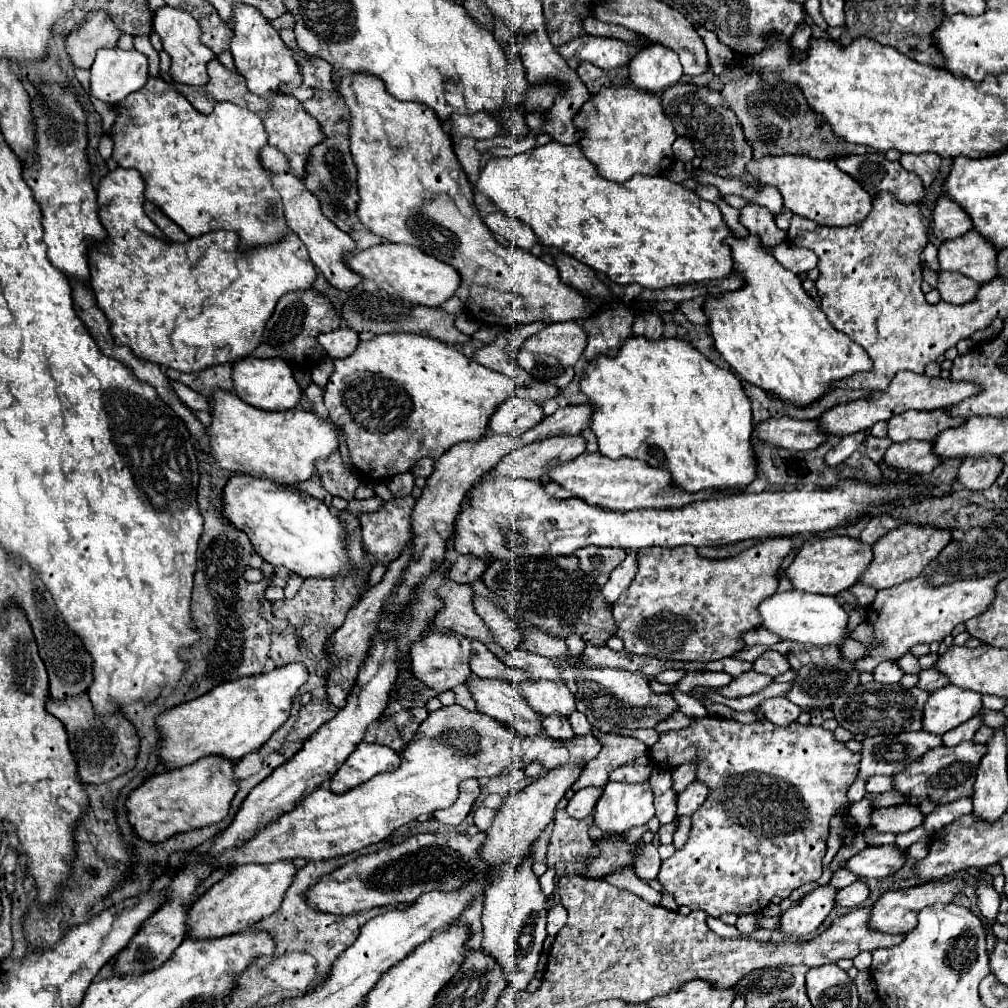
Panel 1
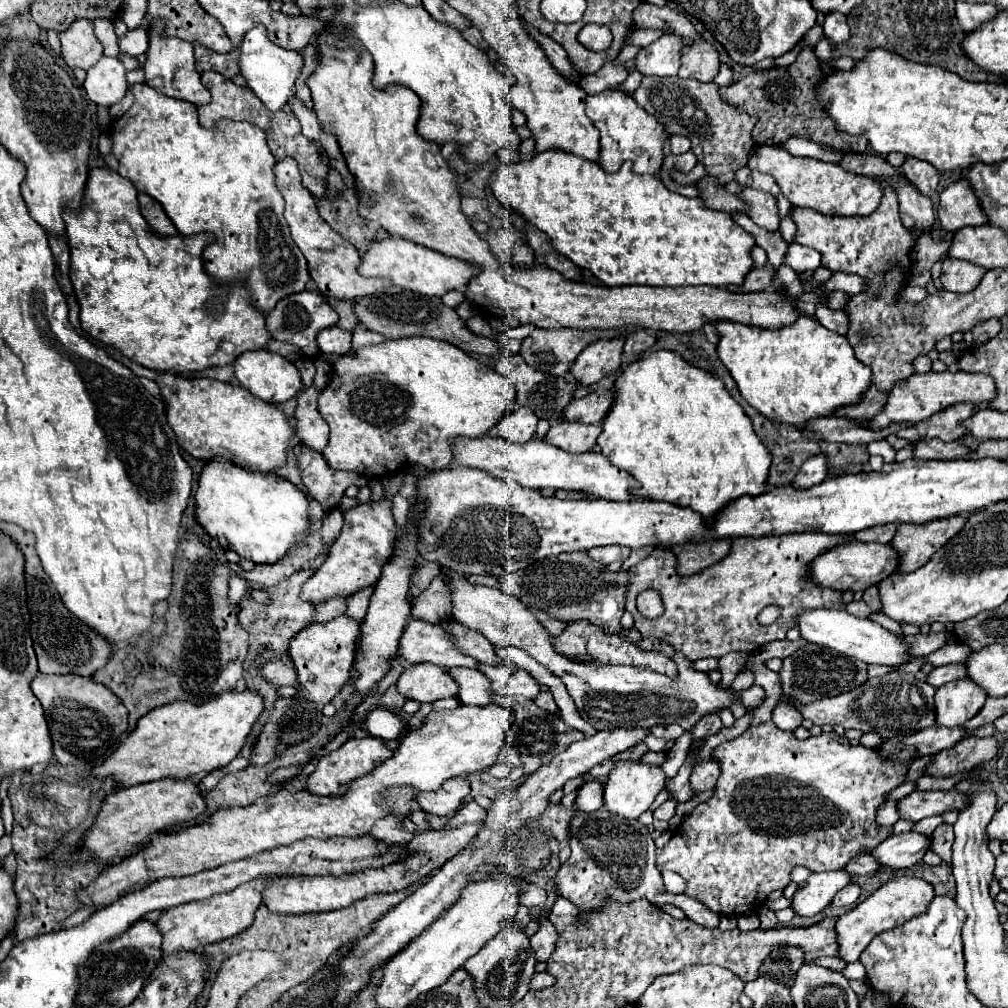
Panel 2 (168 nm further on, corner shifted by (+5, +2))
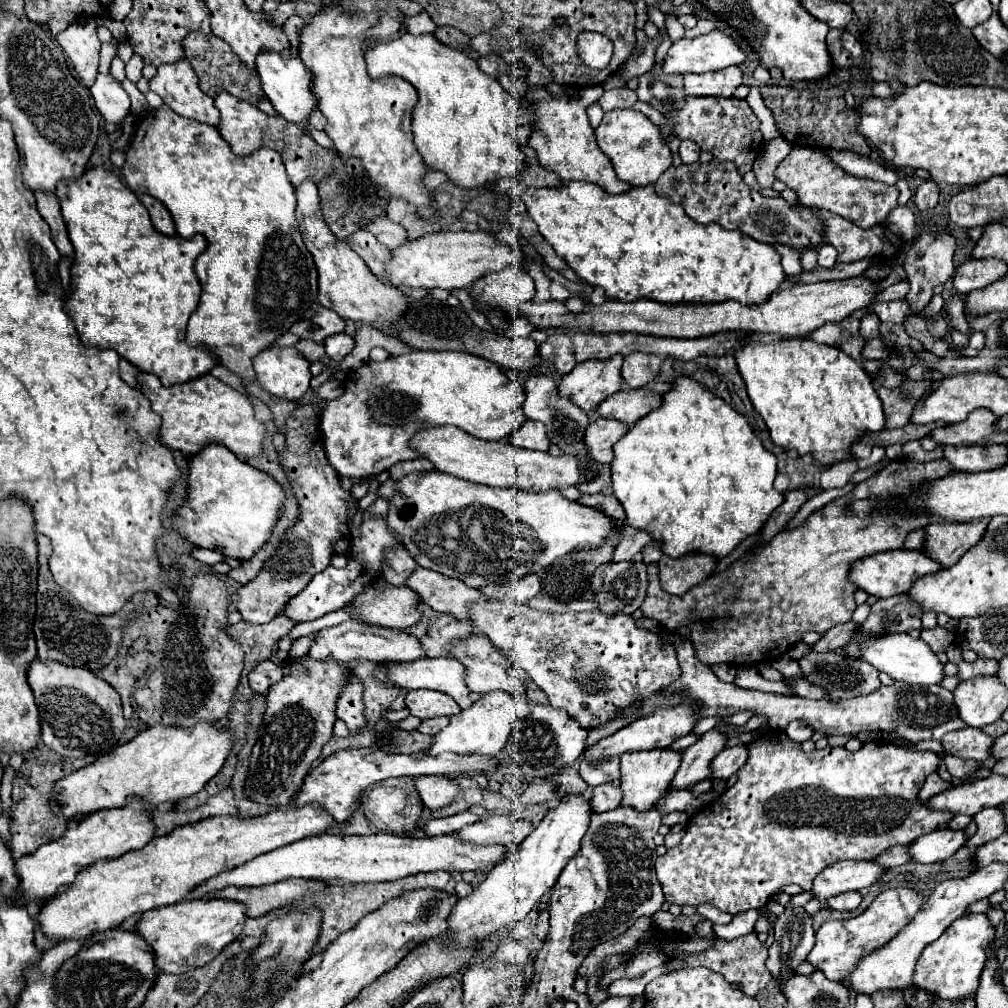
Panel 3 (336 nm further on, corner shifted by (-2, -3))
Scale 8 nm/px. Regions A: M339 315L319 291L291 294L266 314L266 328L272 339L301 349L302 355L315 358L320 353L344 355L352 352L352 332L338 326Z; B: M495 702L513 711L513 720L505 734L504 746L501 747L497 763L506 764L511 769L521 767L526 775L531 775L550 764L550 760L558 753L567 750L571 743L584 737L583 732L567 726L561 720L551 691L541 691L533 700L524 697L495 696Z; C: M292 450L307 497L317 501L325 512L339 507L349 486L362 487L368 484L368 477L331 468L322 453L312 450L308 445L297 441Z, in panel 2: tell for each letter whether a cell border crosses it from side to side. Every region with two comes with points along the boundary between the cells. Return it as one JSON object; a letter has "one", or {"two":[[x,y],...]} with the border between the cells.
{"A":{"two":[[337,325],[325,327],[316,336],[315,341],[320,352]]},"B":{"two":[[532,701],[542,709],[559,717]]},"C":"one"}

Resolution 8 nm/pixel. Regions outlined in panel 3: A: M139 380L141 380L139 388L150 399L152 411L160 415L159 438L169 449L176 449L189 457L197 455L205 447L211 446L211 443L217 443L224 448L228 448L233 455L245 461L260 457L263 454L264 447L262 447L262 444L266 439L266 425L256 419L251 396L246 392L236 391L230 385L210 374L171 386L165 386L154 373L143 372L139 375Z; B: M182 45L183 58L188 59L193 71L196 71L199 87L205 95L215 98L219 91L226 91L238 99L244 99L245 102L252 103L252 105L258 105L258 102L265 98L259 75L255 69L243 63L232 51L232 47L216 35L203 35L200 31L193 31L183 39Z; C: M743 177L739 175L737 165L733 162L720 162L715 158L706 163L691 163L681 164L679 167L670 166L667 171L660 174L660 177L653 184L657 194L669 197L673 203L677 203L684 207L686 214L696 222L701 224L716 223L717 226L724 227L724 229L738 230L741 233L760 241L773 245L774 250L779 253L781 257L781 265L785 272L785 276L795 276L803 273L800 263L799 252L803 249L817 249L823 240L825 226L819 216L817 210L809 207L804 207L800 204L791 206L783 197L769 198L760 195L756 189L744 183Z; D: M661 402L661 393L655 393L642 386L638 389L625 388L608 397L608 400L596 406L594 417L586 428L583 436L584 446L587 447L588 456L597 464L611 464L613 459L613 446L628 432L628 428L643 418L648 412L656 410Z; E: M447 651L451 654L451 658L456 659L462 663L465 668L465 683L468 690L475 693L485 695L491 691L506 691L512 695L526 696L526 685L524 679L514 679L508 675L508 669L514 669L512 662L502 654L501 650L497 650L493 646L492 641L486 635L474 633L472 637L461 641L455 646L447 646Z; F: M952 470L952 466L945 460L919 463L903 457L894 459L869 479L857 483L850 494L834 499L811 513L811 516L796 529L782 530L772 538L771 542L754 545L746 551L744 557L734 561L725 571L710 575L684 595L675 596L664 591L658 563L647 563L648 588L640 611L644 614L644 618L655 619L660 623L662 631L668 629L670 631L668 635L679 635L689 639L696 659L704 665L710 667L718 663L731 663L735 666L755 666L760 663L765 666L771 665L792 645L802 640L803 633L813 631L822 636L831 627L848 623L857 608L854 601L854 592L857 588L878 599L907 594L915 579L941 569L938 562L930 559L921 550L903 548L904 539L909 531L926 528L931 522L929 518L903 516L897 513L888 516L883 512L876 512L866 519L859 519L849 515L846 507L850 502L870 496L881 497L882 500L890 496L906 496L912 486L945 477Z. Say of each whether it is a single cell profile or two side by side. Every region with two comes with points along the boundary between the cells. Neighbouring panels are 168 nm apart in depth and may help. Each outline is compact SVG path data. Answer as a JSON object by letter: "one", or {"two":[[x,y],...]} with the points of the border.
{"A":"one","B":"one","C":{"two":[[772,244],[780,242],[790,245],[798,252]]},"D":{"two":[[594,417],[613,418],[624,422],[629,427]]},"E":"one","F":{"two":[[902,548],[882,550],[857,559],[849,567],[847,574],[848,579],[856,588]]}}

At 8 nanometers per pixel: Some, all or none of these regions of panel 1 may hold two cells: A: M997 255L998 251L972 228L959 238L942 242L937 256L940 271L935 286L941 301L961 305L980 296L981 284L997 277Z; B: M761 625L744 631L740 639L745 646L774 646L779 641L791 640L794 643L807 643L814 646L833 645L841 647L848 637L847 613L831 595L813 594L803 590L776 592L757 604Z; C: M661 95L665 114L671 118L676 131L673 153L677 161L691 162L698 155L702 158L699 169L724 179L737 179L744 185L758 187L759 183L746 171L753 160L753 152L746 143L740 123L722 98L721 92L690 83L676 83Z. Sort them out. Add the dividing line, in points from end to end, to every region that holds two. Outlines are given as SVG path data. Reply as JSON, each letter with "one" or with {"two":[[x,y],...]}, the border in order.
{"A":{"two":[[939,272],[957,272],[970,277],[980,284]]},"B":{"two":[[761,624],[766,630],[771,631],[781,640]]},"C":{"two":[[677,137],[679,135],[687,137],[697,154]]}}

